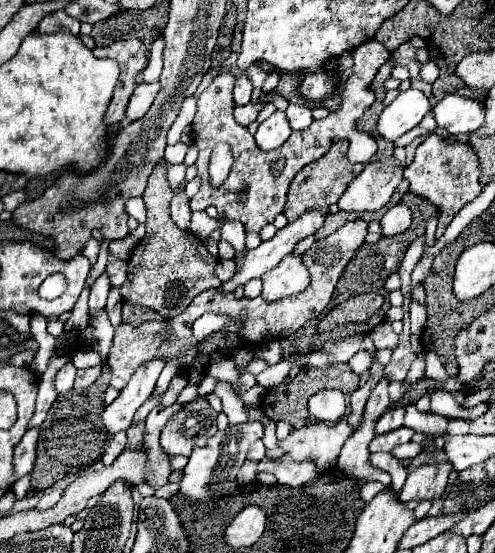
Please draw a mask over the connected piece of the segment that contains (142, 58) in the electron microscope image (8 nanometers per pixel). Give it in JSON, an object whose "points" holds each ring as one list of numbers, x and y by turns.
{"points":[[128,39,128,41,114,41,108,47,96,47,94,55,116,59,120,65,120,79,106,113,106,123,116,125,124,119,128,99,136,87,136,75,144,71,148,65,148,51,138,39]]}

